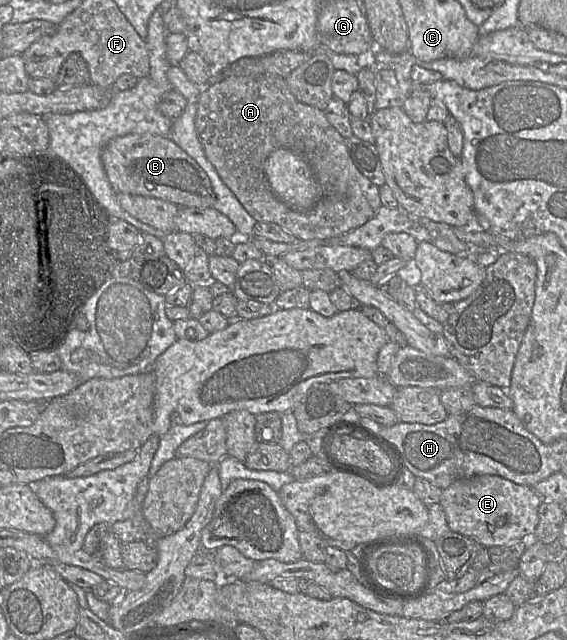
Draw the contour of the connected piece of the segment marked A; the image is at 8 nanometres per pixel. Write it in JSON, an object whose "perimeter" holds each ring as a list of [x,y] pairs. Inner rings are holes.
{"perimeter":[[[223,75],[221,80],[200,94],[195,126],[206,158],[248,214],[257,222],[279,225],[298,240],[328,239],[354,230],[371,219],[382,206],[379,187],[356,168],[344,138],[329,123],[322,110],[302,103],[294,97],[286,85],[285,78],[277,75]],[[277,149],[291,150],[309,164],[321,188],[321,198],[312,209],[305,212],[296,211],[280,201],[273,193],[265,176],[264,163]]]}

